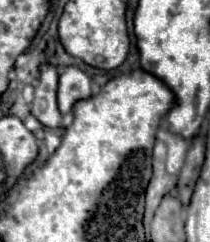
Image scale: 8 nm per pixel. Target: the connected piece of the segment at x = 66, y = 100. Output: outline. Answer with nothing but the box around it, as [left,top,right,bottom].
[59,66,91,114]

